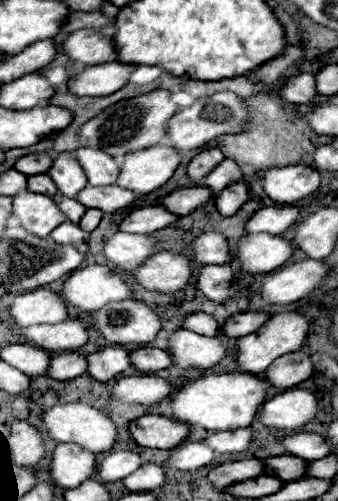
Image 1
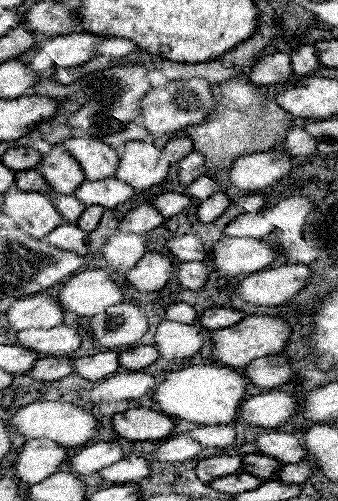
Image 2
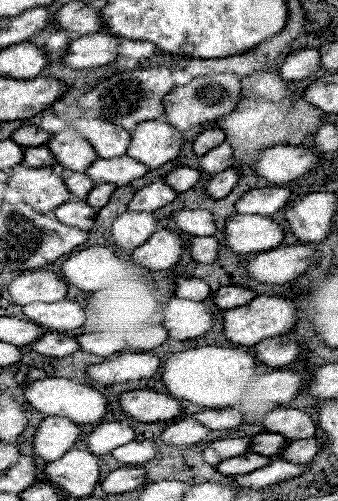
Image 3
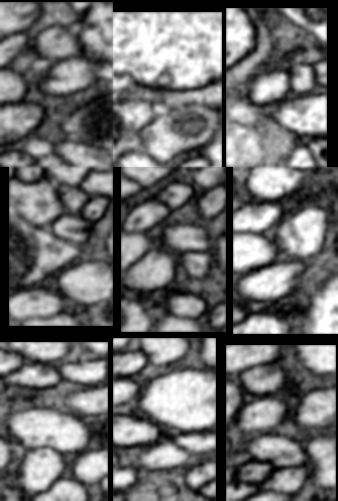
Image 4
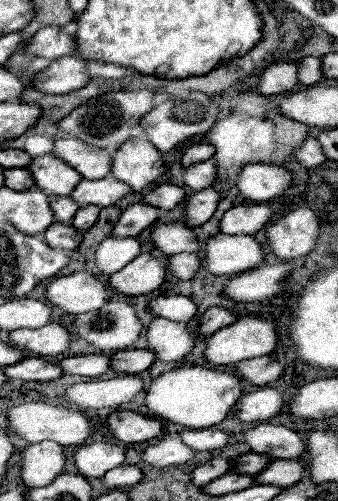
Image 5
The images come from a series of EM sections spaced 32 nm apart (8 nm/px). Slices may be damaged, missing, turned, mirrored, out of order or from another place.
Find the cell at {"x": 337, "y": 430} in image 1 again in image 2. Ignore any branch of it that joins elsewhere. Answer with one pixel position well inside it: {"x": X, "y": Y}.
{"x": 335, "y": 453}

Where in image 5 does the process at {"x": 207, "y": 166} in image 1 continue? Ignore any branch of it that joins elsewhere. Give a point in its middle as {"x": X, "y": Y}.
{"x": 198, "y": 152}

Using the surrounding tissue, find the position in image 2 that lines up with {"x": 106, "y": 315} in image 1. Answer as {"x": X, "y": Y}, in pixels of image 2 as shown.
{"x": 105, "y": 320}

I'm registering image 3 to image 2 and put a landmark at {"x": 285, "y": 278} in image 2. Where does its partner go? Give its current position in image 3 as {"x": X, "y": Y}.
{"x": 297, "y": 257}

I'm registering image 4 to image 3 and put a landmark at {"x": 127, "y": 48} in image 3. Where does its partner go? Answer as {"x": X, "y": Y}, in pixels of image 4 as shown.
{"x": 111, "y": 71}

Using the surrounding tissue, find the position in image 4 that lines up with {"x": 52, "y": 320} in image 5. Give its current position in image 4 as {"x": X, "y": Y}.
{"x": 60, "y": 311}

